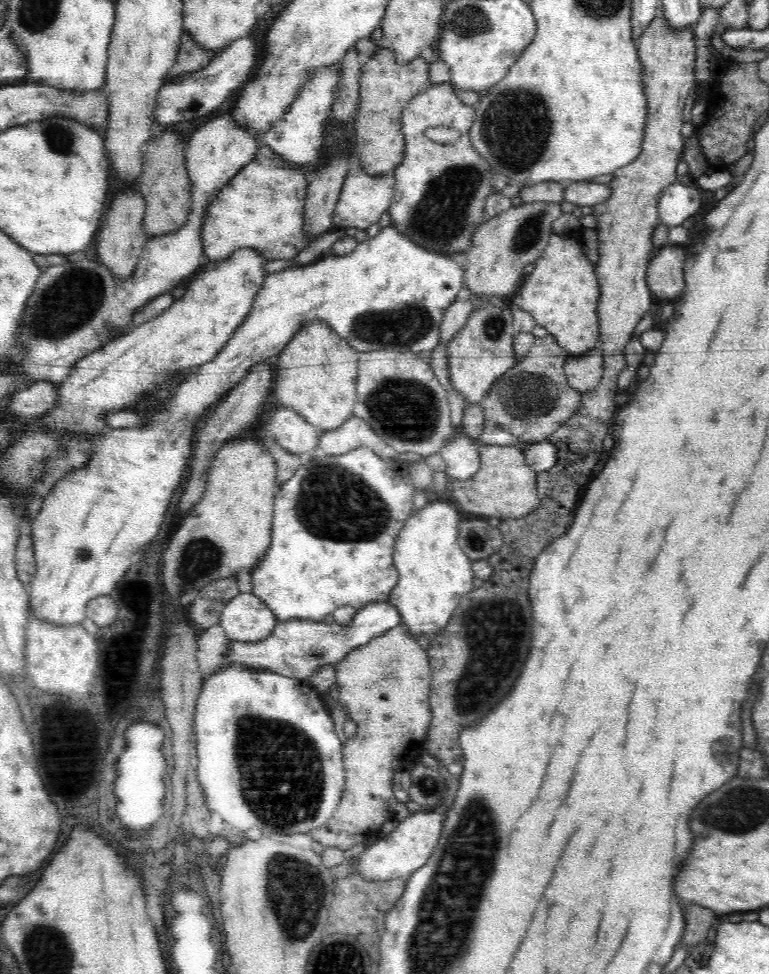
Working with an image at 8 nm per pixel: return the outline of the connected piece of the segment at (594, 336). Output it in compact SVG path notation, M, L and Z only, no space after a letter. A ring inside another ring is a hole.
M570 231L566 238L550 234L548 246L534 262L535 269L527 274L519 288L510 298L510 304L529 312L534 320L558 341L571 355L582 355L599 348L598 324L599 282L595 267L583 252L582 239L574 239Z

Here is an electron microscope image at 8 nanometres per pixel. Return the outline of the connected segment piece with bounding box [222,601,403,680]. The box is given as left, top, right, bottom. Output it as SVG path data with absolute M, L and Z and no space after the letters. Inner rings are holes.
M388 601L372 602L364 608L360 608L350 626L340 626L335 622L328 625L311 620L292 620L277 624L270 636L258 642L230 641L229 649L223 656L222 665L241 664L241 666L251 668L254 673L269 670L276 675L308 680L312 675L318 673L320 668L330 665L334 667L340 660L343 660L350 650L366 644L372 638L380 636L388 629L396 628L400 624L403 624L400 611Z

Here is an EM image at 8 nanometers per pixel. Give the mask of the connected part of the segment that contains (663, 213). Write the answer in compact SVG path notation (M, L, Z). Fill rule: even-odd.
M675 183L666 188L657 206L661 224L671 227L686 222L700 208L700 191L693 183L687 186Z

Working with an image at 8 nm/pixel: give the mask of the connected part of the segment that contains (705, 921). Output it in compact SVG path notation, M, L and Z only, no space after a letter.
M682 902L681 908L686 919L686 928L681 944L696 945L708 935L708 930L716 922L716 914L712 910L702 908L692 902Z

